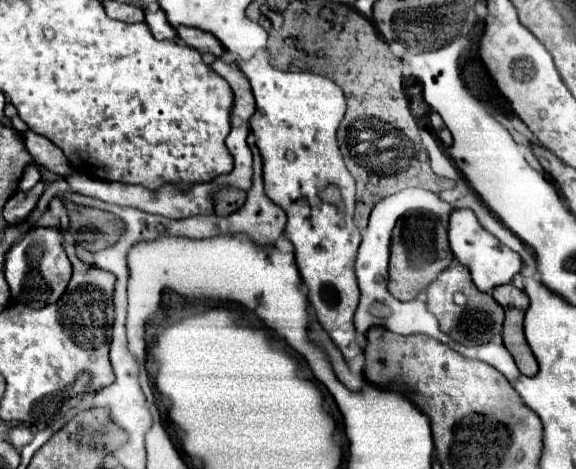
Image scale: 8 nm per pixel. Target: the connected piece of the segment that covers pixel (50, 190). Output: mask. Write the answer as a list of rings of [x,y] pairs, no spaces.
[[[59,179],[59,181],[53,181],[51,185],[47,185],[47,189],[43,191],[41,199],[37,201],[37,213],[43,215],[45,209],[47,209],[47,205],[49,205],[49,201],[51,201],[53,197],[57,197],[59,193],[65,193],[65,191],[69,191],[69,185],[67,185],[65,179]]]

